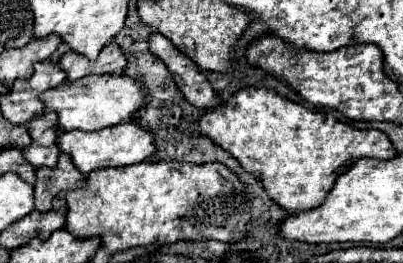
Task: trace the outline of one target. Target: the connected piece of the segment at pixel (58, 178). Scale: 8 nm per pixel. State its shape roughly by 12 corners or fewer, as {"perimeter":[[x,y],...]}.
{"perimeter":[[70,157],[58,167],[36,169],[34,207],[48,211],[56,191],[84,185]]}

